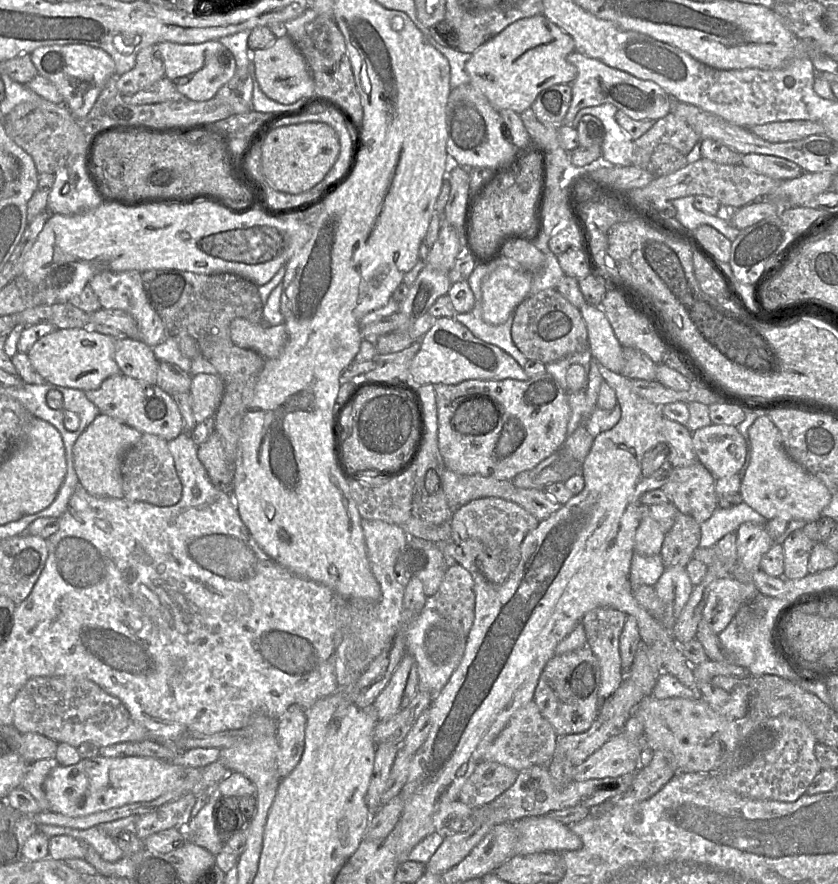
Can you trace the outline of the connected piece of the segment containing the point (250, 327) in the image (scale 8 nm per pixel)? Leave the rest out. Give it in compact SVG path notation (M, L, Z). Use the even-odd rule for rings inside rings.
M235 318L231 321L230 335L234 344L252 349L265 359L277 357L287 341L287 333L283 324L262 325L245 318Z

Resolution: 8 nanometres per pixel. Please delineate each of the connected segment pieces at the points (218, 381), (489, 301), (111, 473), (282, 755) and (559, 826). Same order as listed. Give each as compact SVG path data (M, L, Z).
M198 373L191 378L190 397L197 423L214 417L221 401L226 381L218 374Z
M511 267L496 269L482 284L482 318L489 325L501 325L507 321L516 307L529 296L532 275Z
M99 413L73 446L73 462L79 485L97 497L123 498L122 460L125 453L140 440L141 436L142 433L135 428Z
M292 705L277 720L277 770L285 778L299 763L304 750L306 710Z
M548 816L524 817L516 822L519 834L515 853L562 853L582 847L581 838L568 825Z

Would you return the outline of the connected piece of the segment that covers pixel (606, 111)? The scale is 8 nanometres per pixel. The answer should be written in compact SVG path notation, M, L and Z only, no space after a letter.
M602 104L581 109L575 116L572 125L577 129L578 122L584 115L599 119L605 130L602 145L602 157L607 163L604 167L629 166L632 160L632 139L622 130L615 120L617 109L611 104Z

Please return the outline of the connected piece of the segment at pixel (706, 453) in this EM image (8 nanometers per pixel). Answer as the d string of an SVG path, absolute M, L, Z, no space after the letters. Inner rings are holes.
M711 423L692 433L698 461L716 479L738 474L746 455L746 441L737 427Z

